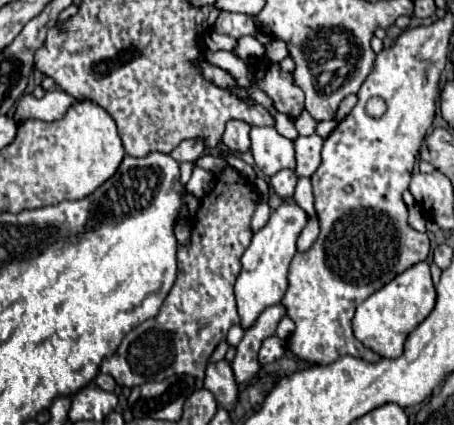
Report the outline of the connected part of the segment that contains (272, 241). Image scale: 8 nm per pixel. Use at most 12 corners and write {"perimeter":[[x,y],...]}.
{"perimeter":[[272,211],[242,255],[236,304],[244,329],[288,287],[308,215]]}

